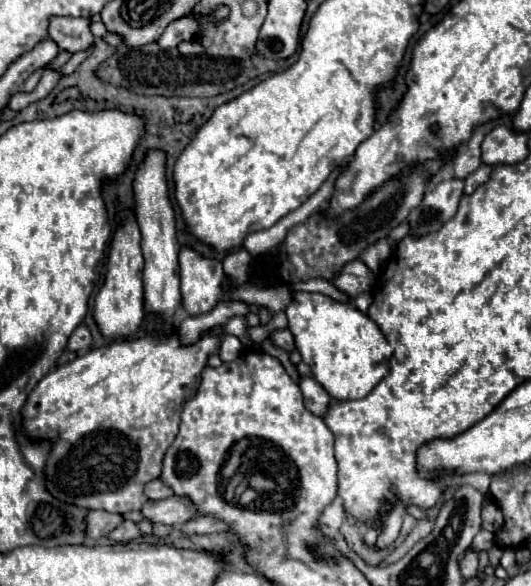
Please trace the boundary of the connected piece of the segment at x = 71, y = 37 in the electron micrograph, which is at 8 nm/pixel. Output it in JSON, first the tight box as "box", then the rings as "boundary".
{"box":[49,18,93,54],"boundary":[[[49,18],[49,36],[59,44],[61,50],[67,50],[71,54],[87,50],[93,44],[93,34],[89,30],[87,18]]]}

